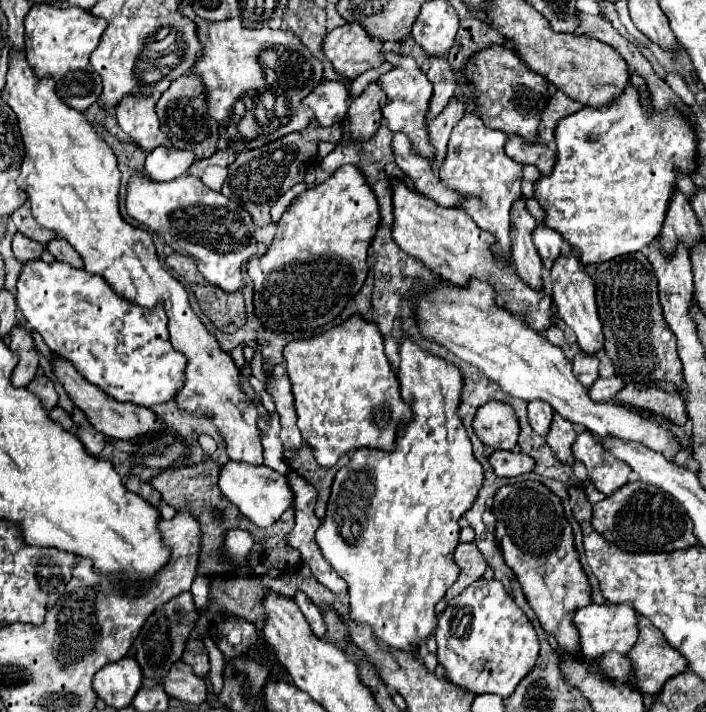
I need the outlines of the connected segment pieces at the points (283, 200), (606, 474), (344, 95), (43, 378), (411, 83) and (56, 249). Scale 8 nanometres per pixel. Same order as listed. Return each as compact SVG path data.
M301 182L285 192L271 208L271 222L278 222L292 200L297 197L297 195L300 195L303 191L307 190L307 188L307 184Z
M591 431L577 435L573 443L573 455L587 467L589 481L595 485L595 489L605 495L615 493L629 479L631 467L615 459Z
M323 81L307 99L303 99L303 105L311 107L315 113L315 119L321 125L335 125L341 123L349 109L349 93L347 87L339 81Z
M37 375L27 387L31 393L35 393L41 399L41 403L47 411L51 411L57 405L57 393L53 387L53 381L47 375Z
M385 53L385 59L389 63L393 63L395 69L385 73L379 79L379 85L387 93L387 105L383 105L383 119L387 121L387 127L391 131L405 133L411 139L411 143L413 143L413 147L419 155L433 161L435 159L435 147L431 145L431 139L429 139L429 133L427 133L427 111L429 111L429 101L431 101L431 95L433 95L433 85L427 79L425 71L415 63L413 57Z
M53 239L51 243L47 243L47 251L57 259L57 261L65 261L71 263L73 267L81 269L83 267L83 259L81 255L65 241L65 239Z

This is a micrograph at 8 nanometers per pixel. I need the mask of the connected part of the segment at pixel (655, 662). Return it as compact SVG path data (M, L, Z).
M639 617L639 639L629 651L629 657L635 667L635 685L645 695L659 693L665 681L689 669L687 659L645 617Z

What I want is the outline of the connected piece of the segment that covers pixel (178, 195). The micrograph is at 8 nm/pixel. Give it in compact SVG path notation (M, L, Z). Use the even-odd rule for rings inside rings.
M133 173L131 179L129 179L129 185L127 185L125 209L127 209L127 213L135 221L143 223L145 227L149 227L157 235L161 235L165 239L165 243L171 245L177 253L191 257L197 263L201 275L211 285L217 285L225 293L237 293L237 291L241 291L245 287L241 267L243 267L243 263L247 259L251 259L257 253L255 225L251 221L251 215L243 207L239 207L235 201L231 201L225 195L221 195L221 193L205 187L199 177L183 175L183 177L175 179L175 181L161 183L161 181L149 179L145 173Z

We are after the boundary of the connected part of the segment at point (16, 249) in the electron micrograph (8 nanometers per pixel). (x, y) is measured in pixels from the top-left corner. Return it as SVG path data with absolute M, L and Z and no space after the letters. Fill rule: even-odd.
M19 231L13 235L13 253L15 257L25 263L27 259L39 259L41 257L41 251L43 251L43 245L41 243L35 243L33 239L21 235Z

